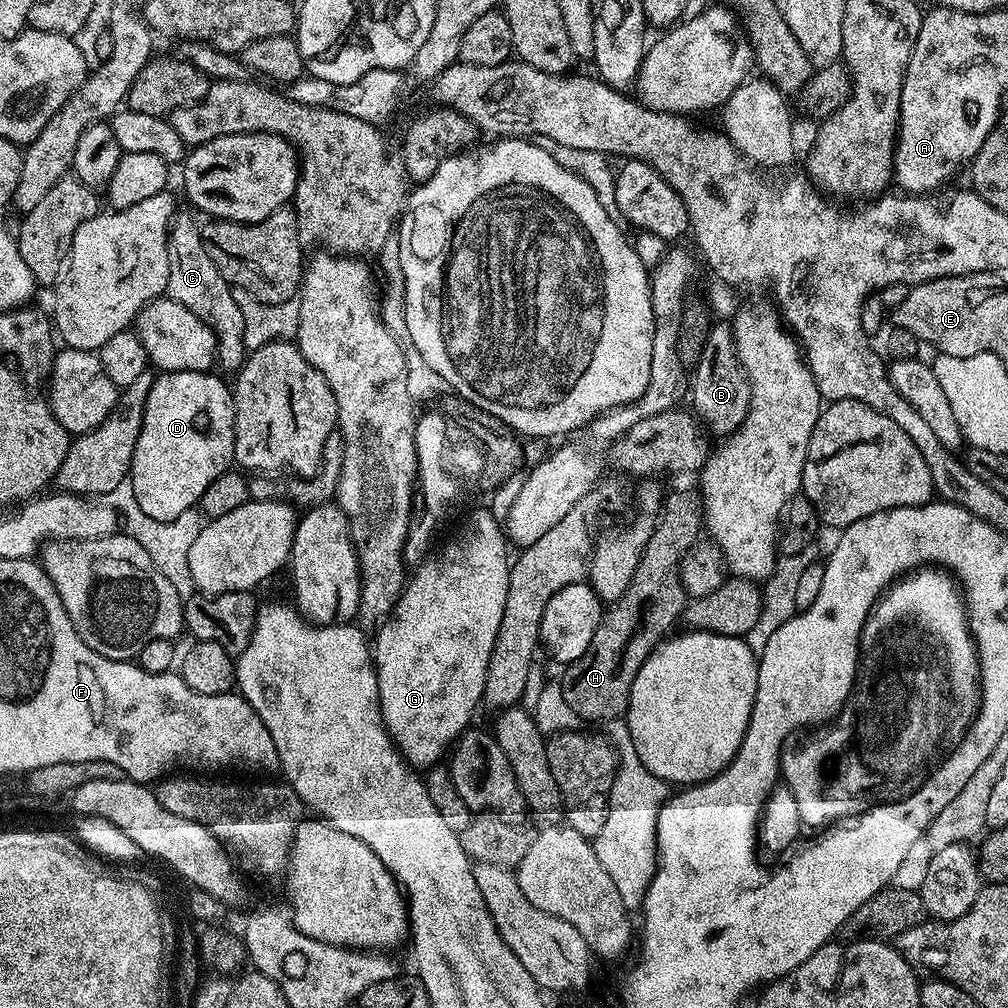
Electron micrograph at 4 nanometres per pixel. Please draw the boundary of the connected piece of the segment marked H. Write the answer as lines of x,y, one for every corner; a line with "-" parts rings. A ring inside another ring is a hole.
699,491
672,492
663,497
662,511
652,527
650,542
644,547
638,570
634,570
634,578
626,594
600,617
599,624
591,629
586,651
579,653
563,669
564,677
559,677
566,705
577,713
581,721
611,722
627,713
630,690
642,662
646,662
657,644
673,631
671,628
676,620
678,624
684,615
686,593
680,577
680,563
696,541
701,539
704,527
-
644,604
660,605
644,608

